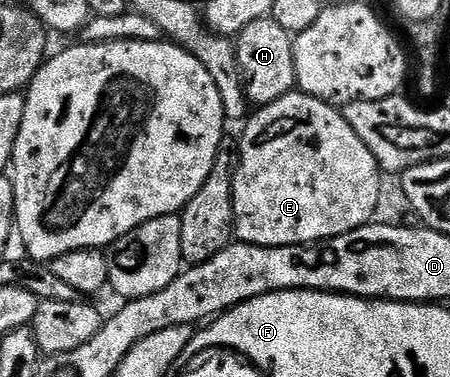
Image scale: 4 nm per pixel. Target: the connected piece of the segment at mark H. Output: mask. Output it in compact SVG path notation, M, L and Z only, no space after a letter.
M268 16L253 20L253 24L245 24L235 42L235 55L239 61L248 103L256 107L268 106L296 89L293 36L288 30L281 28L275 18Z

